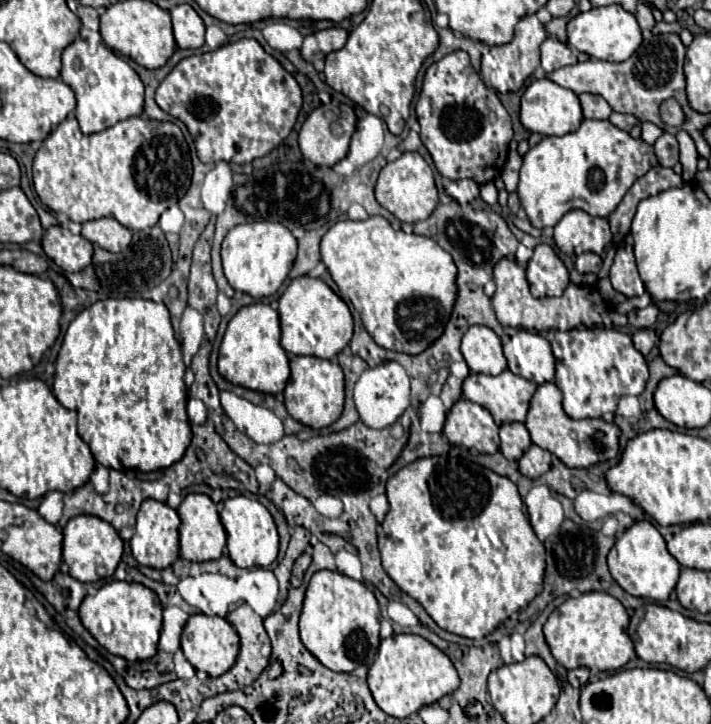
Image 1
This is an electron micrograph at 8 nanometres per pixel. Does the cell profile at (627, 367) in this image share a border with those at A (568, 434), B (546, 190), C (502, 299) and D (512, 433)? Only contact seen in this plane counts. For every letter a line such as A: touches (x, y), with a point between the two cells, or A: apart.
A: touches (566, 412)
B: apart
C: touches (579, 327)
D: apart

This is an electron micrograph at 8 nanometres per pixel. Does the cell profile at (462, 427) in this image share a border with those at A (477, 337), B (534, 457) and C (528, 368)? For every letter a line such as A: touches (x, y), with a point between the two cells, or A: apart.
A: apart
B: apart
C: apart

